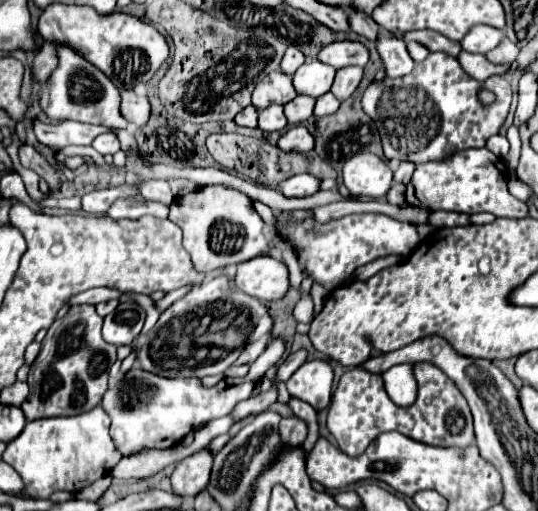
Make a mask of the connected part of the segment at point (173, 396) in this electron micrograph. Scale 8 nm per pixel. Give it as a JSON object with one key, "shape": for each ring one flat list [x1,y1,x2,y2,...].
{"shape":[[275,337,269,347,251,363,249,373,243,379,221,379,213,387,205,387,197,377,157,377,155,373,145,373,141,367,133,367,121,377,119,383,107,389,103,397,103,409,111,417,111,439,123,455,131,455,141,447,169,449,177,445,193,429,225,417,233,407,253,395,255,385,263,379,269,367,277,365,285,353,283,339]]}

